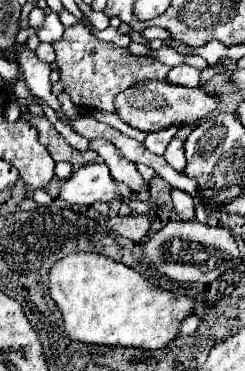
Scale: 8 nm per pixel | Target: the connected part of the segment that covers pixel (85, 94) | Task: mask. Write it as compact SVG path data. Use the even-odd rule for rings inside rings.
M83 25L65 27L61 41L55 41L53 49L57 55L57 65L61 69L63 91L69 93L73 105L81 109L87 107L87 109L99 109L105 113L113 113L113 99L117 93L141 81L165 79L171 69L169 65L163 65L157 59L139 57L139 55L133 55L129 49L117 47L115 43L99 41Z

